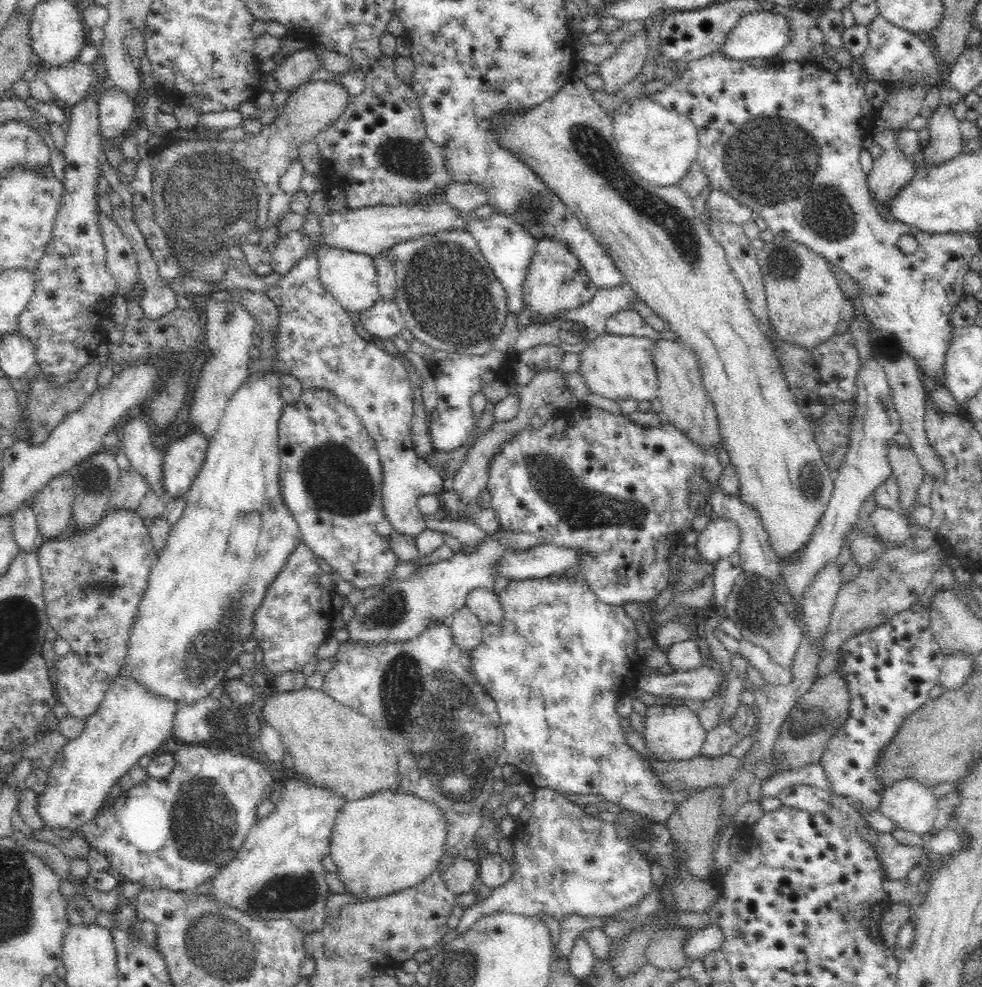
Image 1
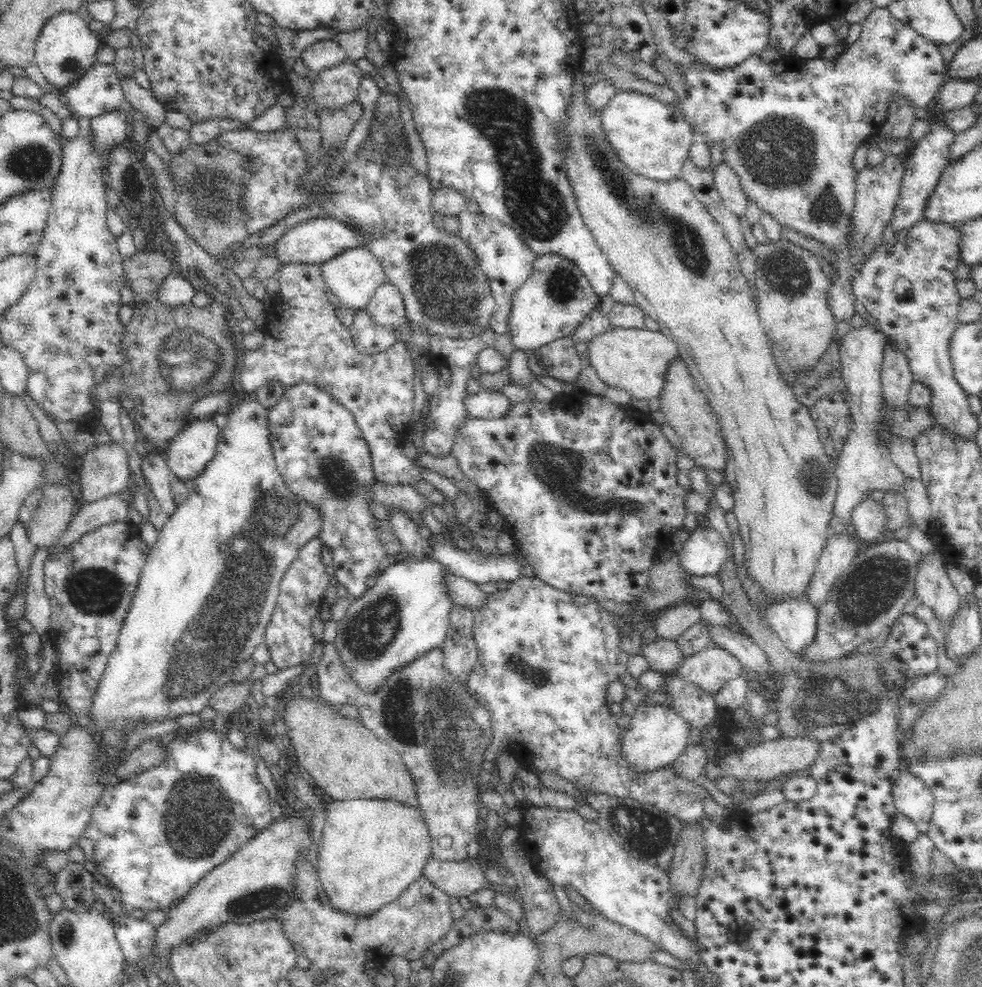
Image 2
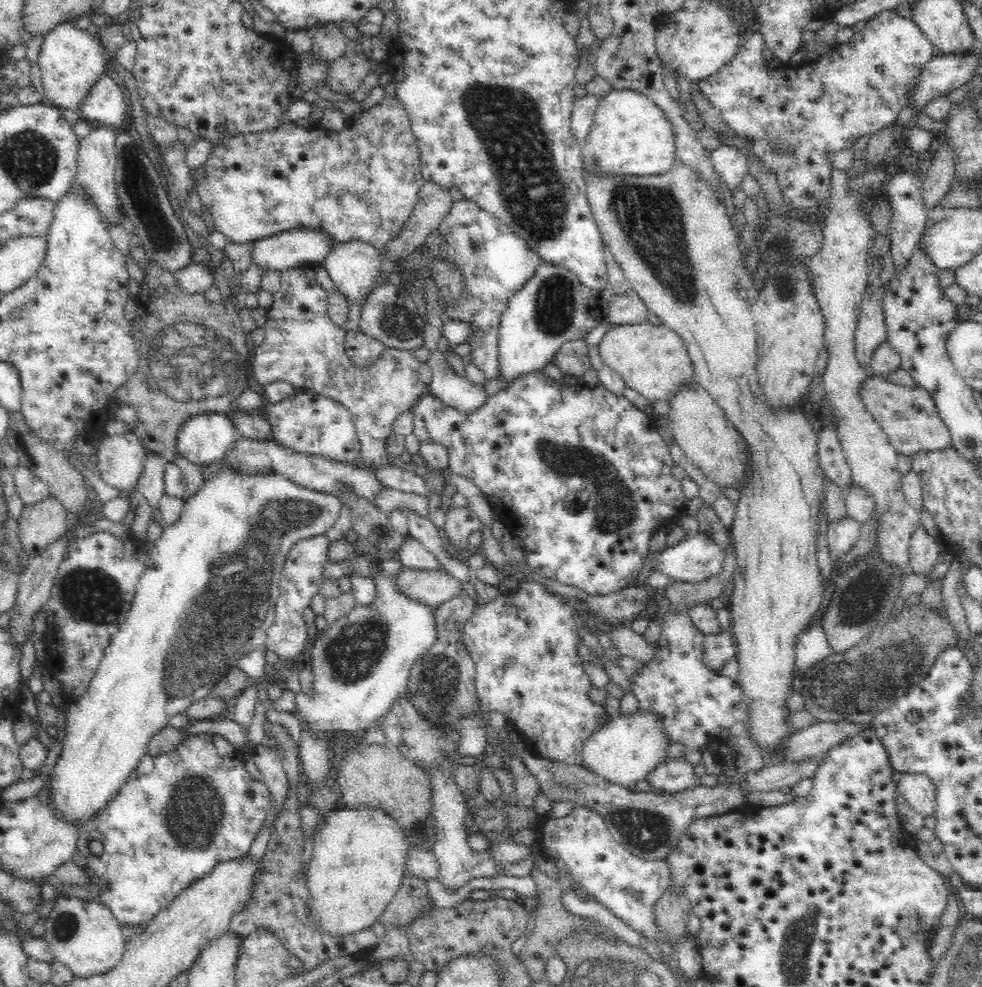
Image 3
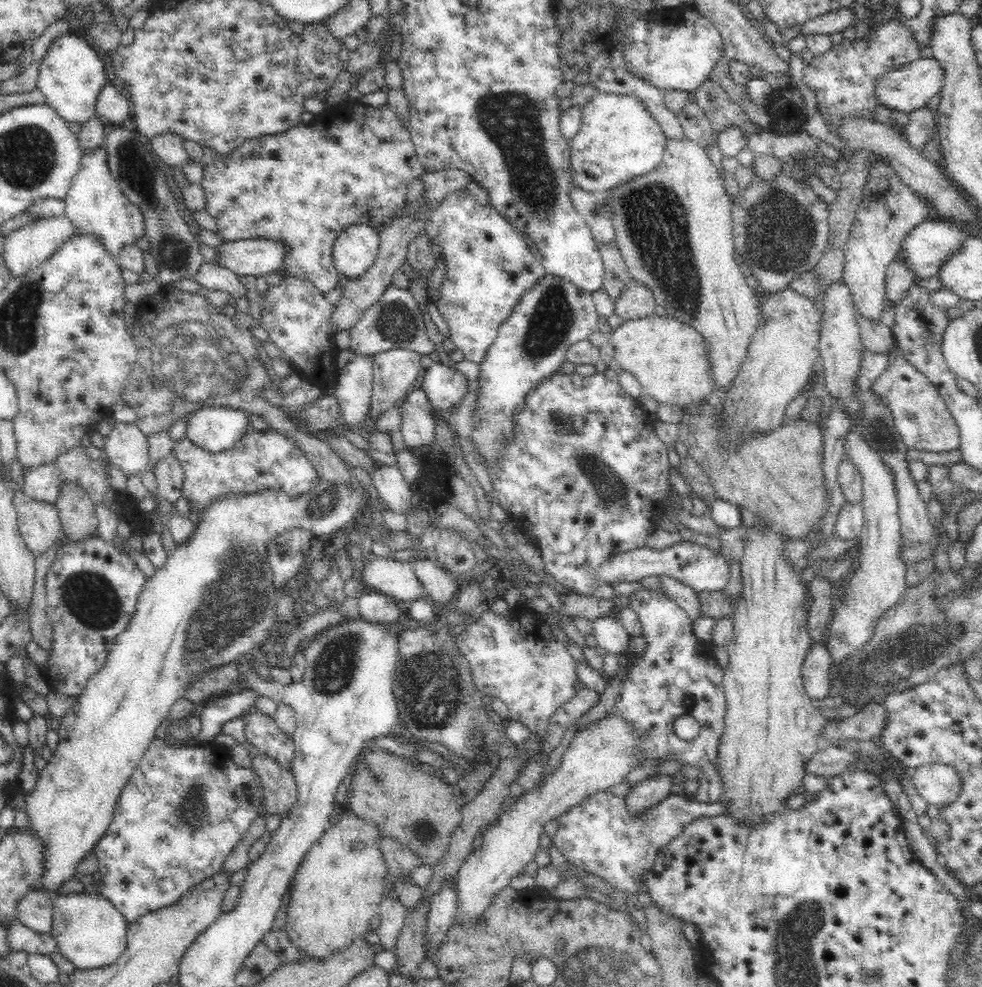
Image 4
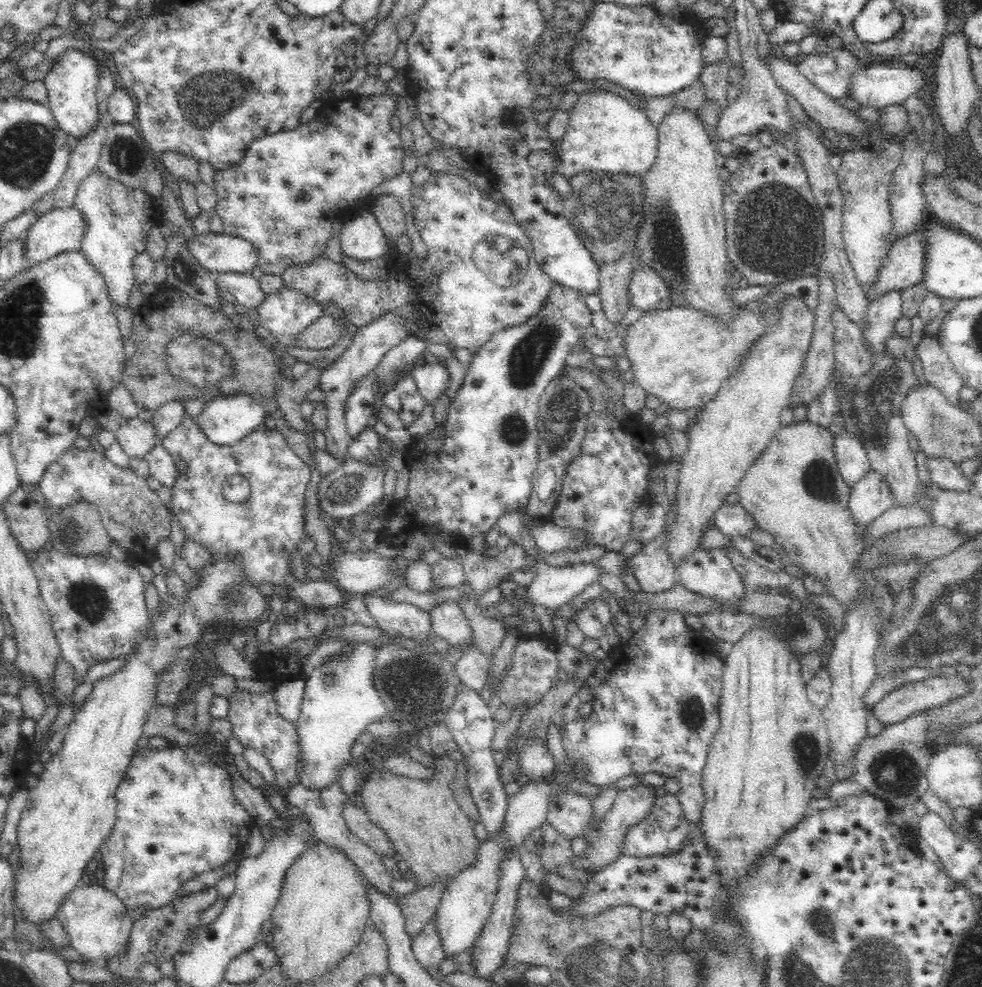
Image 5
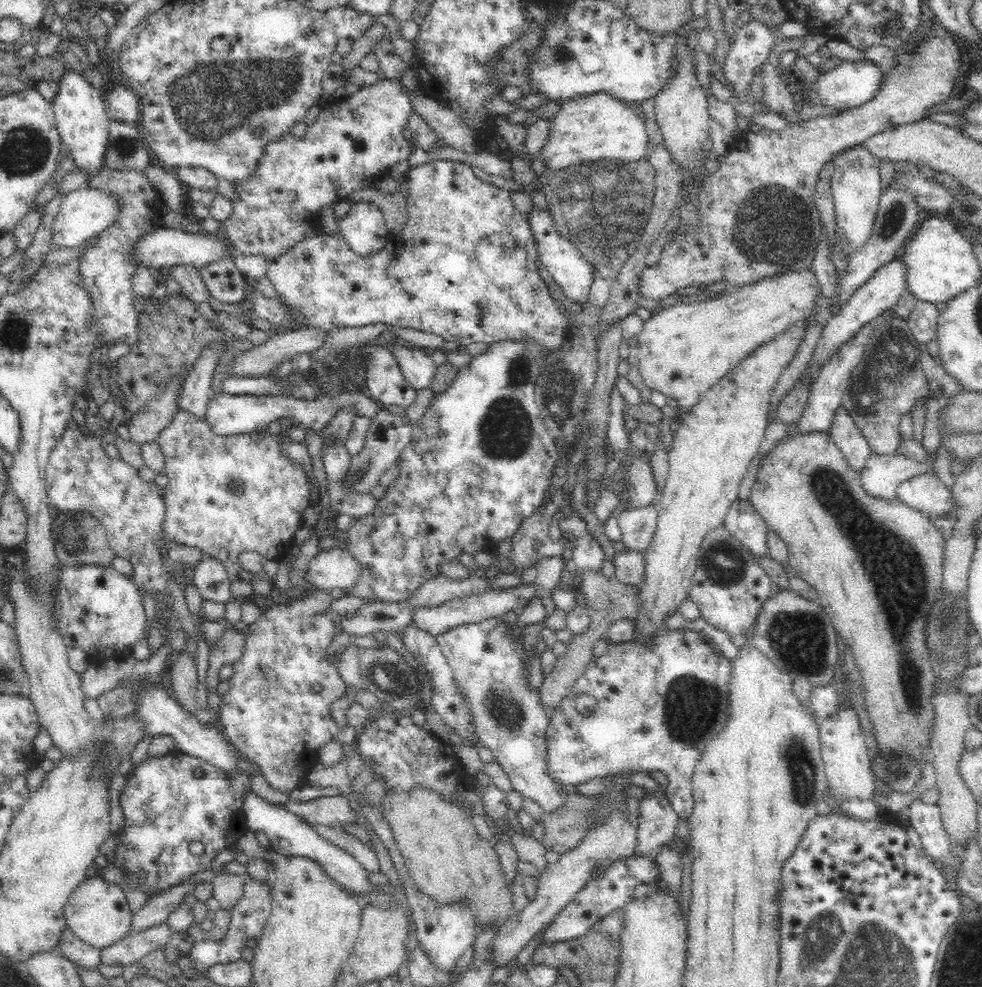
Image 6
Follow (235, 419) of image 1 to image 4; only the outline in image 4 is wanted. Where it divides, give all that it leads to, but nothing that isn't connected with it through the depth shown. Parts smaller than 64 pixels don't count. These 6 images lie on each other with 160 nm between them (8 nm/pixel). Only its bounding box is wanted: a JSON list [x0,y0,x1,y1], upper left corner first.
[25,478,368,901]

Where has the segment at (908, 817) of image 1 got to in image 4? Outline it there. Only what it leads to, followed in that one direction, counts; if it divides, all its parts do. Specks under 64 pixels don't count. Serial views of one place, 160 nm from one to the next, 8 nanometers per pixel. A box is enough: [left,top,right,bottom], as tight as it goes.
[911,763,962,808]

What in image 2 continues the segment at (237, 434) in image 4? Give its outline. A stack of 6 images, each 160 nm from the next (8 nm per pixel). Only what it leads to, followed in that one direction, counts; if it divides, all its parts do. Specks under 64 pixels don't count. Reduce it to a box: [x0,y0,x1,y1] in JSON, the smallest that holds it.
[165,416,222,483]

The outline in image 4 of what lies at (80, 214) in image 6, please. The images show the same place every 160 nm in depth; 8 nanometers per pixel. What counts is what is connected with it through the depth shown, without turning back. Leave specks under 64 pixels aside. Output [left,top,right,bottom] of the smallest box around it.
[2,215,75,278]

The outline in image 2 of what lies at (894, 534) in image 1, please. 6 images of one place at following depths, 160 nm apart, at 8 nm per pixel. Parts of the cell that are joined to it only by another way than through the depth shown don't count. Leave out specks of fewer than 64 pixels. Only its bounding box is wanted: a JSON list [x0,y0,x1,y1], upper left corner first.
[850,498,886,545]

